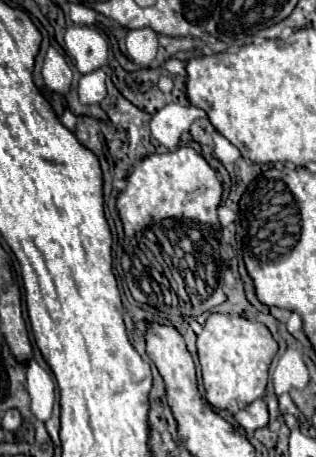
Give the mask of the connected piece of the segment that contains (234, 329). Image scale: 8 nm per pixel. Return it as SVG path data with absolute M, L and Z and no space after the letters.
M212 313L206 323L202 333L198 335L198 359L202 367L202 379L204 379L204 389L206 389L206 401L216 407L216 409L228 409L228 411L238 411L250 405L256 399L262 399L266 393L268 385L268 369L278 353L278 343L272 339L268 327L258 321L248 321L238 315L228 315L228 313Z

